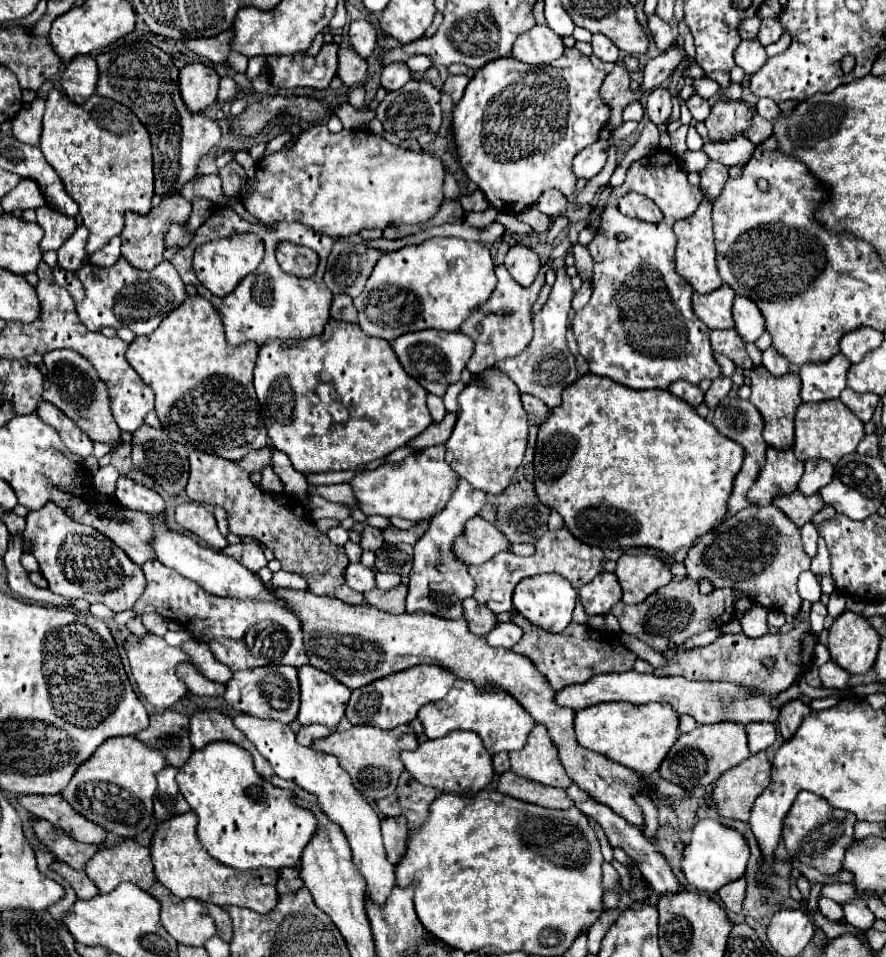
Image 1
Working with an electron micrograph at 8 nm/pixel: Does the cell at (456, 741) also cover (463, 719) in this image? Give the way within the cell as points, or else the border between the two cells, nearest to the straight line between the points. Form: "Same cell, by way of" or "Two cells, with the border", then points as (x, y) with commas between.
Two cells, with the border (427, 738), (442, 738), (452, 731), (475, 731), (482, 738), (484, 747), (493, 756)

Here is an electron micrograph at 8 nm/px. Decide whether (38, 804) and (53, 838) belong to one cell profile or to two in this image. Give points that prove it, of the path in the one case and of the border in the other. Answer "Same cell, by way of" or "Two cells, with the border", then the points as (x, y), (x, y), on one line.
Two cells, with the border (37, 819), (49, 821), (54, 827), (61, 829), (66, 835), (76, 839), (76, 841), (100, 846)

